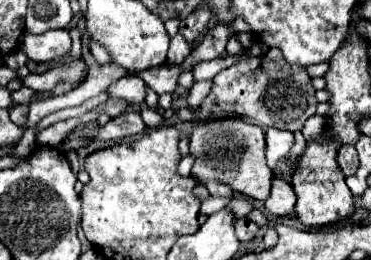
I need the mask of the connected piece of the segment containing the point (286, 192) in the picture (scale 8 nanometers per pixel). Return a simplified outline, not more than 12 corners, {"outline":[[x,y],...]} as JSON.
{"outline":[[275,178],[265,210],[285,216],[295,208],[289,182]]}

